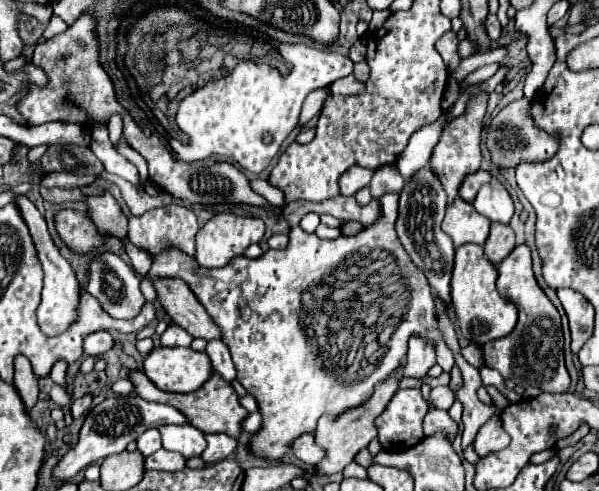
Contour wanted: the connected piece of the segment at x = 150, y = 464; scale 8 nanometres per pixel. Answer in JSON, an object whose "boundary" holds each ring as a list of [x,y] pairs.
{"boundary":[[[159,449],[157,453],[149,455],[145,459],[145,469],[157,469],[157,471],[183,471],[185,459],[179,453],[171,453],[165,449]]]}

